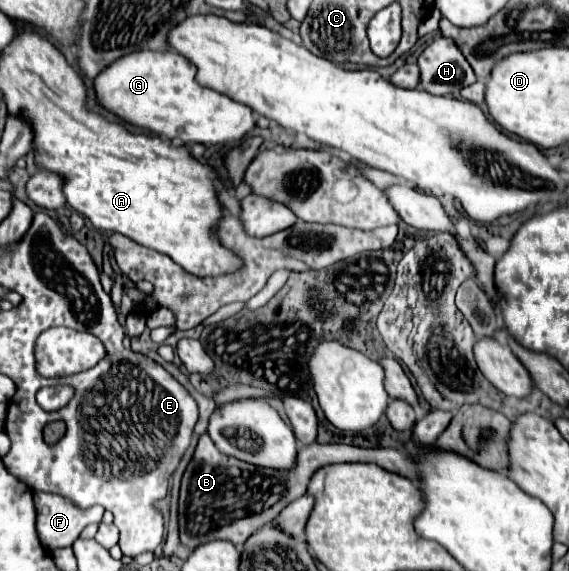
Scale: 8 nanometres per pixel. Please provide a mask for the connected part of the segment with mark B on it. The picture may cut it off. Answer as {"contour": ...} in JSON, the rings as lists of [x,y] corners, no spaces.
{"contour":[[[208,433],[198,439],[198,449],[194,451],[180,485],[178,497],[178,527],[180,543],[194,551],[198,545],[208,541],[230,541],[234,545],[244,545],[246,539],[258,533],[266,523],[270,523],[288,503],[306,493],[308,481],[316,469],[330,463],[376,463],[386,471],[398,473],[412,481],[418,481],[416,467],[412,459],[398,449],[362,449],[352,445],[302,445],[298,449],[296,465],[292,469],[268,469],[256,467],[236,457],[220,453]]]}

